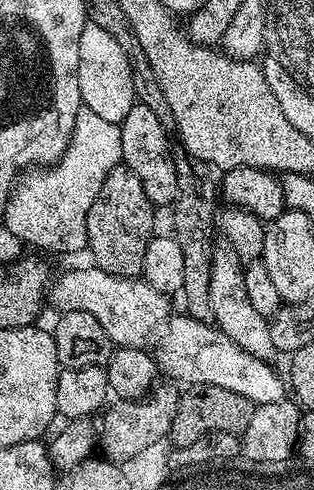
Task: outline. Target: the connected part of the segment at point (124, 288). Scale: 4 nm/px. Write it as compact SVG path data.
M87 264L83 270L70 270L59 278L57 275L56 281L49 287L48 302L58 312L79 310L96 316L96 320L100 320L100 328L108 332L115 347L145 347L146 341L150 337L151 341L165 327L172 314L171 299L152 288L152 284L148 284L141 277L121 278L99 270L93 264Z

